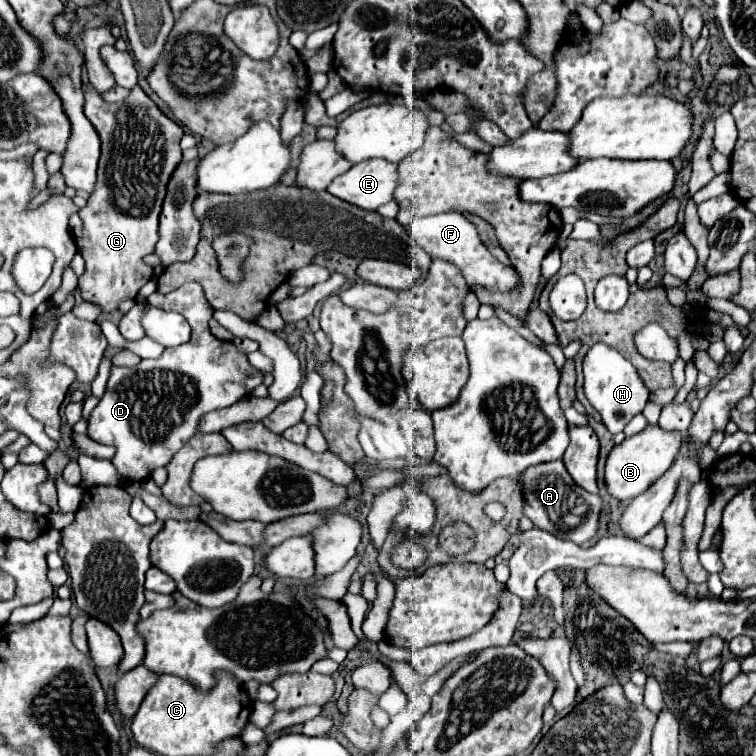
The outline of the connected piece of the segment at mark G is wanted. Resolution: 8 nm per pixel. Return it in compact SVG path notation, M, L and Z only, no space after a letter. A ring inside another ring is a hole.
M136 85L122 103L106 103L88 87L84 113L100 135L102 155L98 163L96 189L90 195L88 205L80 209L82 239L78 251L86 259L86 271L78 279L78 289L84 301L96 303L102 311L110 313L118 309L120 301L136 297L138 289L152 277L152 267L148 267L142 259L144 255L154 253L154 245L158 241L158 215L166 195L168 179L182 159L180 139L184 135L184 129L156 107L156 103L142 91L140 85Z

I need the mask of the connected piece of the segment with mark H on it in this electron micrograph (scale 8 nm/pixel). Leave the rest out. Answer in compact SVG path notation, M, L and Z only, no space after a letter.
M594 345L584 357L584 393L590 405L602 415L602 421L612 435L624 431L628 421L642 413L650 395L632 363L606 345Z

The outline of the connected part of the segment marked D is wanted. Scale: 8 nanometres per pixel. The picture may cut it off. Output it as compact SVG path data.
M186 283L168 295L152 293L148 301L154 307L182 313L192 327L190 341L166 349L158 359L140 361L136 367L112 367L106 393L88 417L90 439L108 445L130 445L130 481L144 481L154 469L166 467L174 453L198 431L198 423L208 411L230 407L264 381L264 375L248 363L246 353L210 333L208 321L214 309L206 303L198 283Z

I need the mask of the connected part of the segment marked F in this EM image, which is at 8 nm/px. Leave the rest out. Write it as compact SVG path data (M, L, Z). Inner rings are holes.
M446 211L446 213L438 213L438 215L420 217L412 225L412 233L414 233L418 245L422 245L432 257L440 257L444 261L458 265L462 269L462 275L466 277L468 285L482 285L488 291L508 293L514 287L518 287L518 283L520 283L518 275L512 267L502 265L496 257L492 257L492 253L486 249L486 245L478 237L476 227L462 213Z

